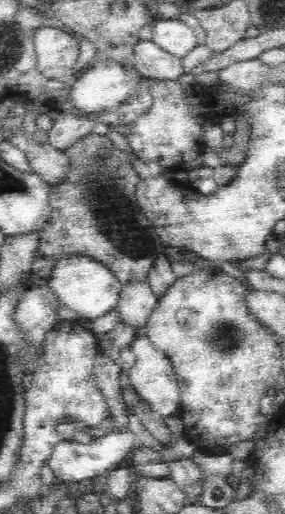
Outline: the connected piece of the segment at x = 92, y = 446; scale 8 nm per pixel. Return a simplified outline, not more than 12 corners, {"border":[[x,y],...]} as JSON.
{"border":[[130,429],[88,445],[54,445],[48,467],[66,483],[120,467],[136,449]]}

